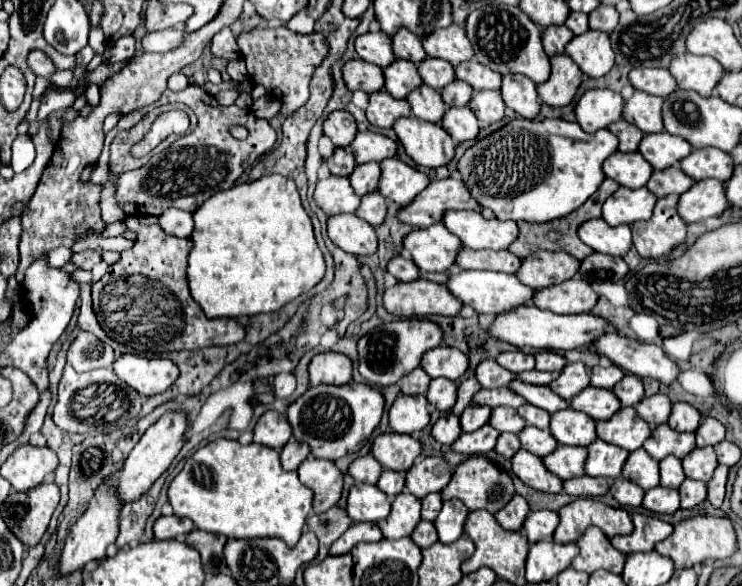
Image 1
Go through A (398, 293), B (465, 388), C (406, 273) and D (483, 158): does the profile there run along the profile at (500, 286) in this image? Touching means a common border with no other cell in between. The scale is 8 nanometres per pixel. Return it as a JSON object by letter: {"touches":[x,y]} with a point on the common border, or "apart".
{"A":{"touches":[454,295]},"B":"apart","C":"apart","D":"apart"}

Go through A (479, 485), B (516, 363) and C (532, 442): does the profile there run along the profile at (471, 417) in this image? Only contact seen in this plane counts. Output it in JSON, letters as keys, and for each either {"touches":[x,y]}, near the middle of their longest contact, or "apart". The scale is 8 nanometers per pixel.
{"A":"apart","B":"apart","C":"apart"}

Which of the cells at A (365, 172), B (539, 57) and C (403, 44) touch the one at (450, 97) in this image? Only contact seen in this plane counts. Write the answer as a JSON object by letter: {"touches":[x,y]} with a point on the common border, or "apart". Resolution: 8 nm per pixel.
{"A":"apart","B":"apart","C":"apart"}

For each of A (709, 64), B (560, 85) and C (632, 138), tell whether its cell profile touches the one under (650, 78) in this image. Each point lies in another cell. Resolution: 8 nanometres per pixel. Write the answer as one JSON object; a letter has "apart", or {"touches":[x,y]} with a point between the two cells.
{"A":{"touches":[673,77]},"B":"apart","C":"apart"}

